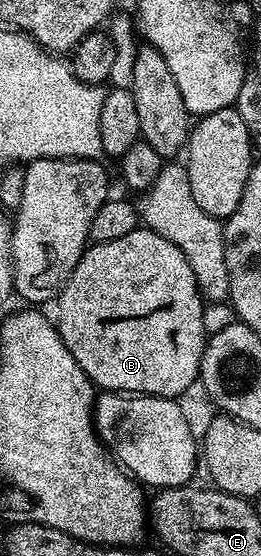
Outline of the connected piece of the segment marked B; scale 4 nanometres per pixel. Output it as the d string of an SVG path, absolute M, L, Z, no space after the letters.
M138 228L118 240L89 245L85 249L84 255L78 260L74 272L68 278L68 283L60 291L58 295L59 302L60 322L58 318L58 329L60 338L64 342L64 347L74 356L74 360L78 360L82 372L86 372L86 376L91 380L93 387L104 392L123 392L133 396L179 399L180 394L186 393L192 385L194 387L197 385L200 377L200 361L204 355L206 341L206 333L204 334L204 309L206 309L206 303L200 297L200 290L196 286L196 277L186 260L186 256L178 247L170 244L170 240L158 236L150 229Z

